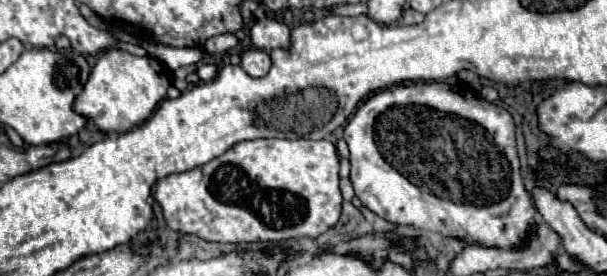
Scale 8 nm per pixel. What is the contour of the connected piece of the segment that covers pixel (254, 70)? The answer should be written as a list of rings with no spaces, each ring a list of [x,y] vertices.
[[[247,49],[241,55],[241,67],[251,75],[251,77],[263,77],[269,67],[271,67],[271,57],[267,51],[261,49]]]

